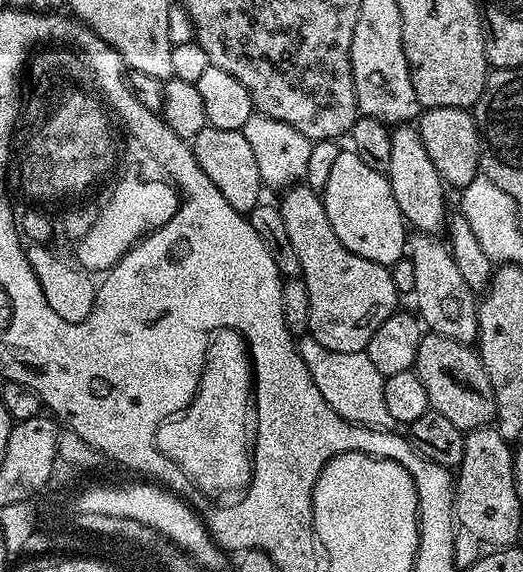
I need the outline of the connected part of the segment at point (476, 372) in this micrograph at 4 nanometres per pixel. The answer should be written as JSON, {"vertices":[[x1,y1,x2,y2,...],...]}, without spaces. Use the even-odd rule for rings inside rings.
{"vertices":[[422,333,413,370,419,380,423,380,423,388,427,388,429,409,439,412,439,416,447,416,455,428,468,432,493,422,495,396,491,380,472,345,456,342,442,334]]}

